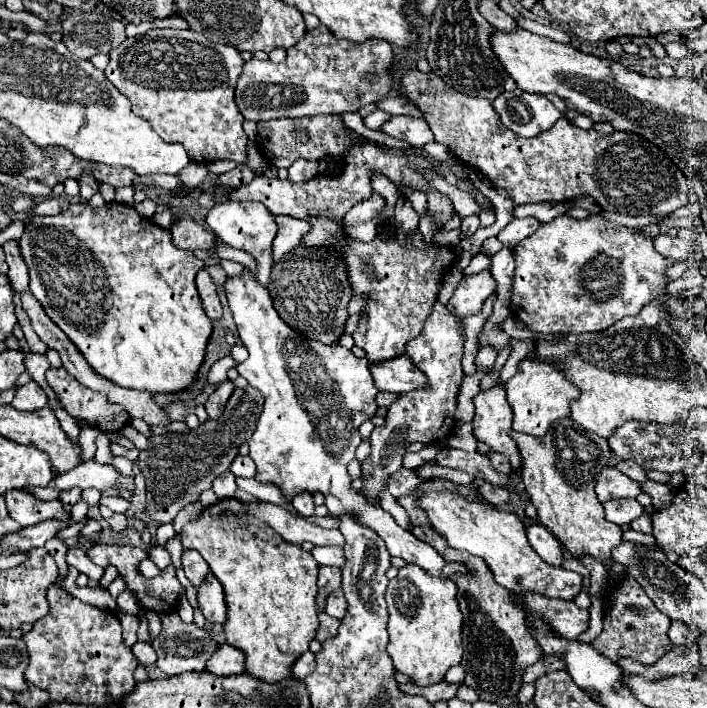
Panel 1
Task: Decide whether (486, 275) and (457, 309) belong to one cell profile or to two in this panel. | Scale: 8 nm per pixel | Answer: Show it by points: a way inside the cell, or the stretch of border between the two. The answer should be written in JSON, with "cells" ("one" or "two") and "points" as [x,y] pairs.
{"cells":"one","points":[[459,301]]}

